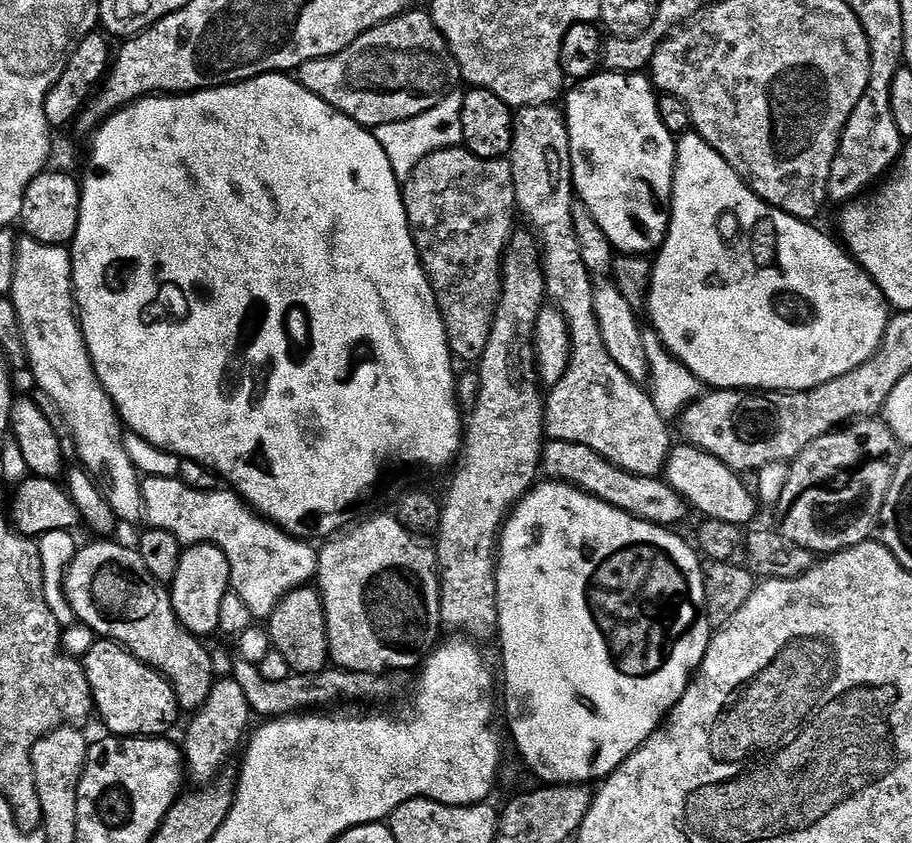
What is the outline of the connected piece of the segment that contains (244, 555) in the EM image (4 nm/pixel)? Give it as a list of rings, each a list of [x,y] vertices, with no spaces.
[[[150,476],[139,481],[138,487],[142,497],[142,516],[148,528],[157,528],[162,532],[169,532],[180,546],[194,544],[212,544],[222,550],[228,560],[228,574],[230,588],[246,602],[246,610],[260,622],[267,621],[273,610],[285,600],[296,588],[305,587],[315,577],[317,549],[311,548],[311,543],[300,538],[293,538],[289,533],[281,530],[277,525],[261,518],[235,491],[200,492],[196,488],[186,486],[179,478],[167,476]]]

